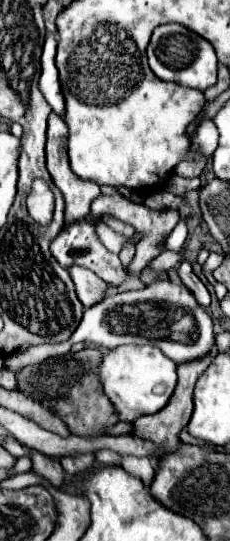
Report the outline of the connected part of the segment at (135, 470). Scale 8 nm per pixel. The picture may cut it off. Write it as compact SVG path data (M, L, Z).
M125 456L121 466L127 472L135 474L146 486L150 486L155 475L155 469L151 460L147 460L147 458L135 458L135 456Z

